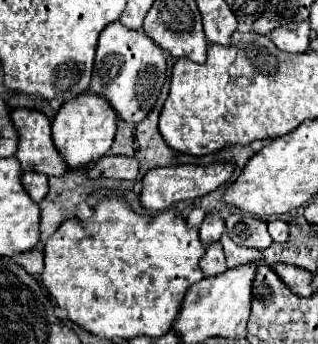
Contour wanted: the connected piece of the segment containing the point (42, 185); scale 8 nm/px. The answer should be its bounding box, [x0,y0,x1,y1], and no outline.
[22,173,48,203]

